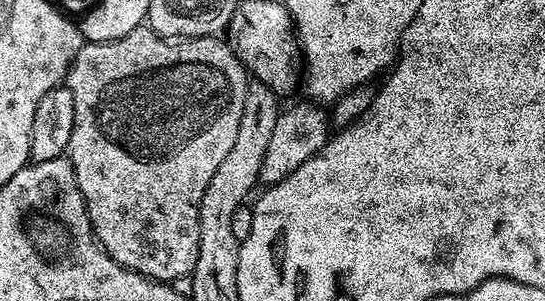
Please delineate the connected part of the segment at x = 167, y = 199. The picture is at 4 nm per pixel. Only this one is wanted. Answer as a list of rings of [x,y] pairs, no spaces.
[[[139,27],[136,31],[128,31],[124,39],[108,43],[83,43],[66,75],[65,84],[70,86],[74,100],[74,126],[68,156],[76,171],[76,183],[80,187],[80,193],[84,195],[96,239],[102,244],[106,254],[116,259],[116,263],[131,269],[133,273],[139,273],[141,277],[163,283],[178,283],[181,277],[182,280],[189,278],[196,267],[196,255],[200,251],[200,199],[204,199],[204,190],[208,183],[212,183],[216,167],[220,167],[220,162],[228,156],[228,151],[232,151],[232,143],[236,143],[236,130],[240,127],[240,115],[244,115],[248,74],[242,61],[234,54],[233,48],[218,35],[167,39],[159,37],[149,27]]]

